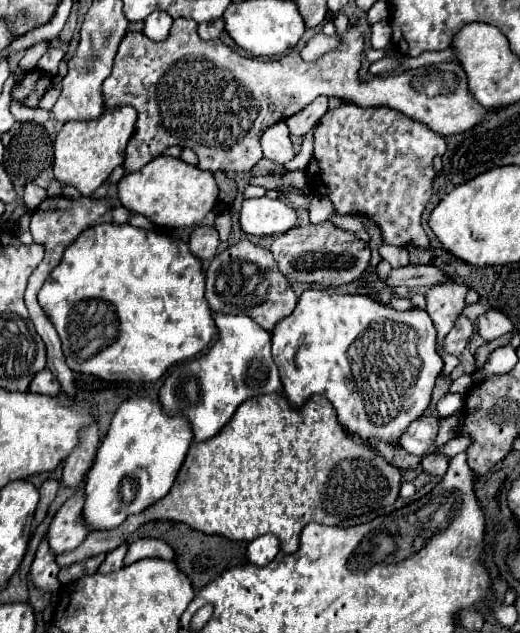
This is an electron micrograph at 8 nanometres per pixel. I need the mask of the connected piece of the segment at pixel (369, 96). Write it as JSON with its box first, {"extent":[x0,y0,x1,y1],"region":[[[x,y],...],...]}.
{"extent":[103,18,491,172],"region":[[[177,18],[171,26],[169,38],[163,42],[153,42],[141,32],[129,32],[123,42],[119,44],[119,52],[115,56],[115,66],[111,76],[103,82],[103,98],[105,108],[113,106],[133,106],[139,112],[137,118],[137,130],[127,146],[125,156],[125,170],[135,172],[143,168],[149,160],[157,158],[165,148],[169,146],[181,146],[191,148],[199,156],[197,168],[209,170],[209,172],[249,172],[261,158],[261,136],[263,132],[307,104],[311,104],[317,96],[327,98],[341,98],[345,102],[357,104],[357,106],[389,106],[407,118],[413,118],[421,124],[431,126],[441,136],[453,136],[461,134],[465,130],[471,130],[485,112],[491,108],[483,108],[475,102],[471,96],[465,72],[457,62],[443,62],[433,66],[421,66],[417,70],[407,70],[401,74],[393,74],[387,78],[375,78],[361,82],[357,76],[357,70],[363,62],[363,48],[365,48],[365,36],[359,28],[349,28],[341,36],[341,44],[323,54],[321,58],[313,62],[305,62],[297,50],[289,52],[287,56],[279,60],[259,60],[259,58],[247,58],[225,46],[221,40],[201,40],[197,36],[197,24],[189,18]]]}

